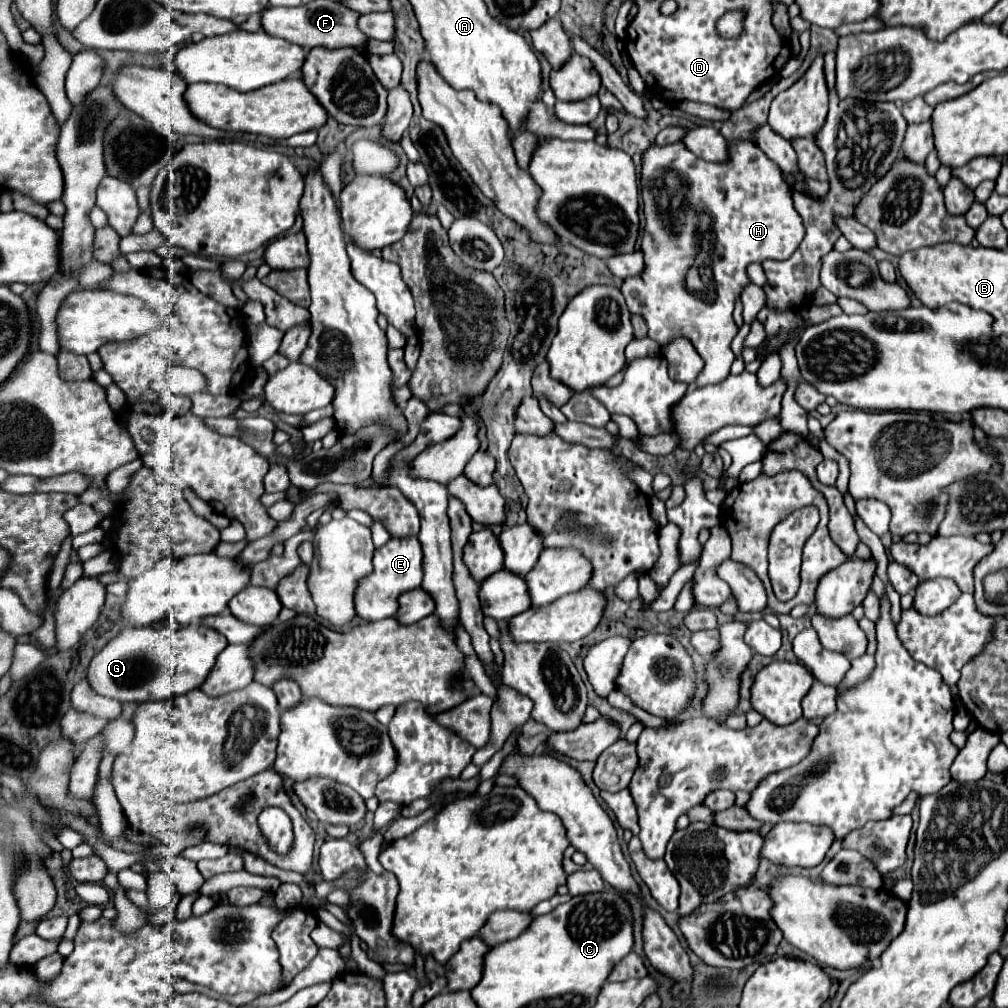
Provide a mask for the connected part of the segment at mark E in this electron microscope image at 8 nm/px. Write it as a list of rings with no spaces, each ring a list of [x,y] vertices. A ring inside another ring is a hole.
[[[392,538],[388,544],[376,550],[374,572],[370,574],[370,578],[364,578],[364,582],[360,582],[360,590],[356,590],[356,614],[368,622],[394,616],[398,610],[398,596],[402,592],[418,588],[422,576],[422,548],[418,538]]]

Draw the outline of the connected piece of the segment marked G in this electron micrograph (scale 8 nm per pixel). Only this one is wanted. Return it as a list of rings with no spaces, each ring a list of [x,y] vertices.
[[[168,620],[152,626],[124,628],[92,658],[88,666],[88,682],[98,694],[118,702],[168,700],[202,686],[216,664],[218,654],[226,646],[226,638],[204,624],[180,626]]]

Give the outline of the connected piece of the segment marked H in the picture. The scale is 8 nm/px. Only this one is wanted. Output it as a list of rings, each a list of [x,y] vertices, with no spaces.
[[[680,142],[662,148],[650,146],[644,152],[640,168],[640,194],[646,218],[642,236],[644,270],[638,276],[626,278],[620,286],[630,314],[644,318],[648,338],[658,344],[670,344],[676,338],[688,338],[692,342],[704,360],[704,370],[696,386],[718,384],[730,374],[734,362],[730,342],[738,334],[732,312],[742,290],[750,284],[746,268],[764,260],[788,260],[804,238],[804,224],[794,208],[792,188],[784,182],[780,168],[752,142],[732,142],[728,152],[730,162],[726,164],[706,162]]]

